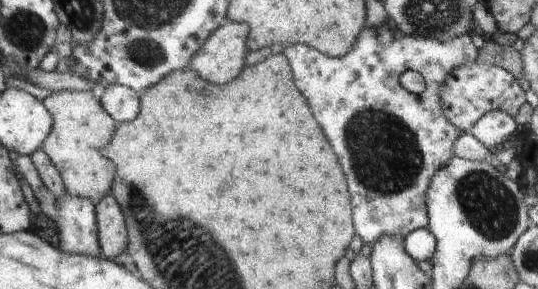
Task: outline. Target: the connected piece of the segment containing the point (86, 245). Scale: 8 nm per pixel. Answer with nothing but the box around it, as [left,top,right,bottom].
[17,155,101,257]

